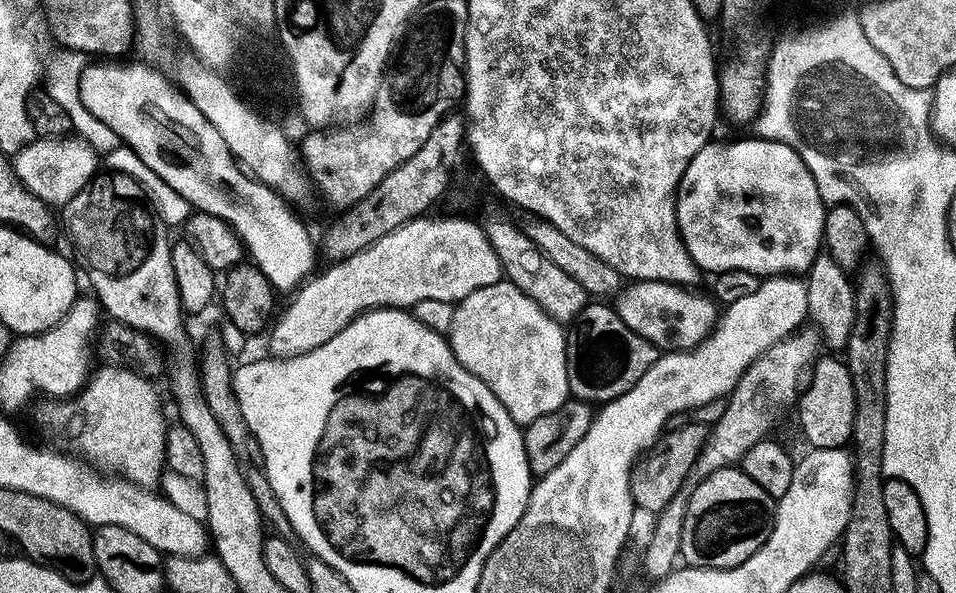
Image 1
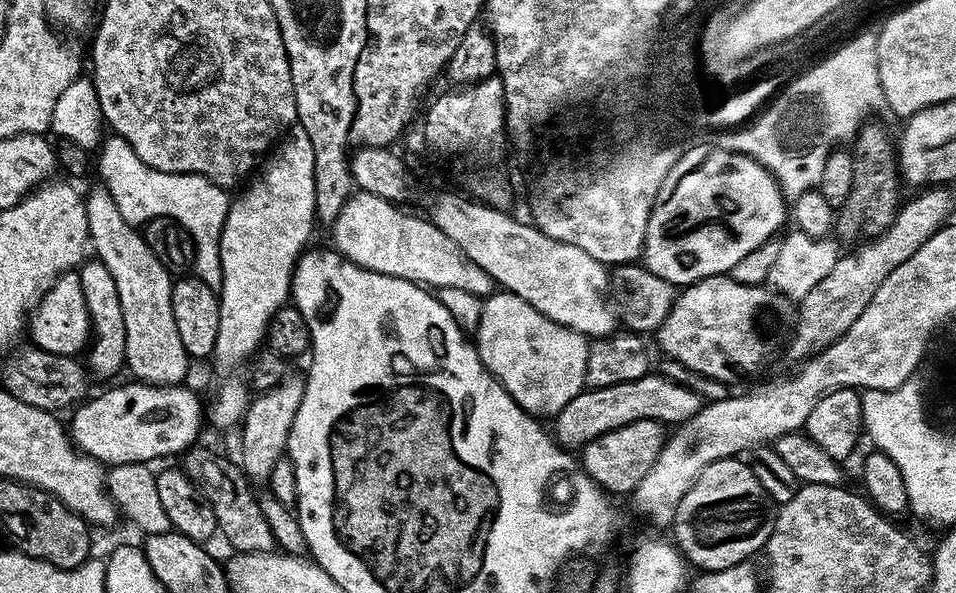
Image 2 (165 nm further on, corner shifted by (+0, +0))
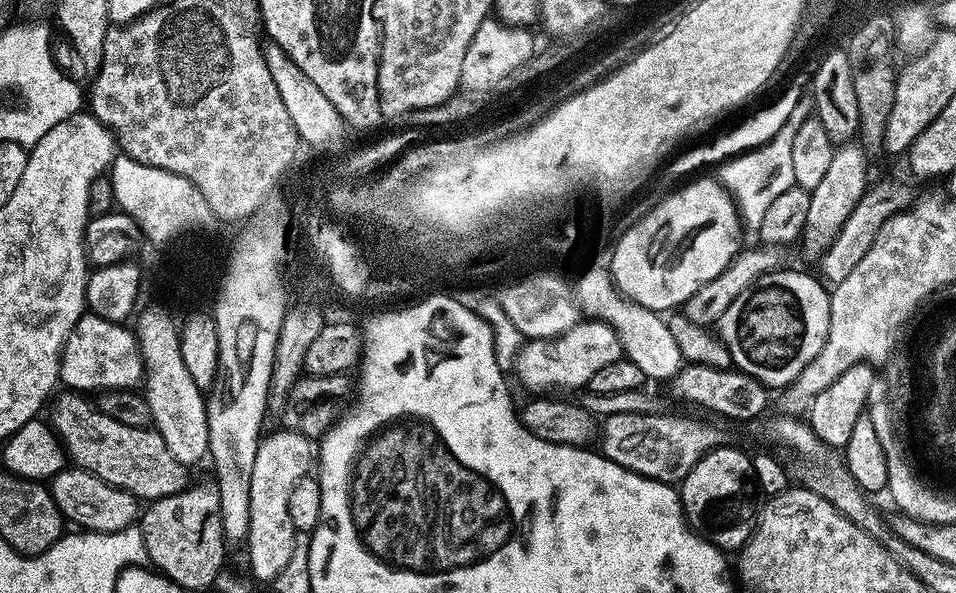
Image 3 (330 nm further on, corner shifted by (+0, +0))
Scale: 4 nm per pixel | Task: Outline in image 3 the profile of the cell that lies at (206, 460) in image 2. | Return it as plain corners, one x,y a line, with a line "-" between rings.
68,395
72,396
55,397
50,424
75,467
125,488
140,502
178,494
189,487
189,465
170,454
170,446
166,446
159,432
148,426
136,428
133,424
124,424
113,413
102,412
95,403
90,404
83,395

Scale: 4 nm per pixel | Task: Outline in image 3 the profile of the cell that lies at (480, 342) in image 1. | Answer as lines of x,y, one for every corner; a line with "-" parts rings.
589,319
587,322
577,322
574,327
555,338
529,339
524,342
516,355
514,373
532,394
552,394
555,388
583,389
590,378
602,370
602,366
620,359
622,349
615,329
600,320

